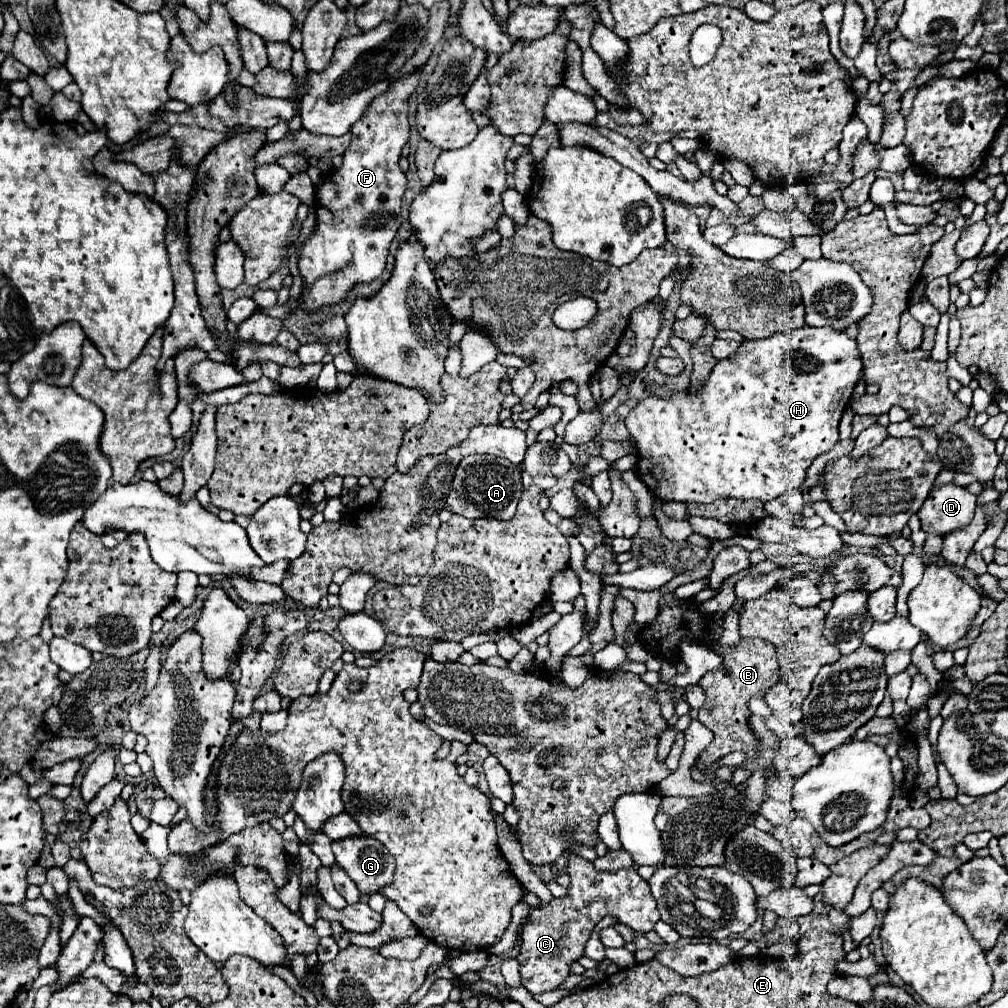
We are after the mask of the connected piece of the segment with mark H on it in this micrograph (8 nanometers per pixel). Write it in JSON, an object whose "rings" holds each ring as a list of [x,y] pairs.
{"rings":[[[806,325],[796,331],[776,333],[768,339],[744,341],[730,359],[716,363],[708,383],[696,395],[680,393],[680,395],[672,395],[668,399],[648,397],[630,411],[630,415],[626,417],[626,427],[638,445],[638,475],[642,477],[642,481],[650,489],[650,493],[662,501],[706,503],[706,505],[716,499],[728,499],[728,497],[772,501],[772,499],[780,497],[784,491],[788,491],[790,487],[802,487],[804,479],[806,479],[806,469],[812,465],[812,461],[818,455],[826,453],[838,441],[838,423],[842,419],[842,413],[850,407],[852,391],[860,379],[860,373],[862,373],[862,359],[860,359],[856,341],[850,339],[844,331],[832,331],[832,327],[808,327]]]}

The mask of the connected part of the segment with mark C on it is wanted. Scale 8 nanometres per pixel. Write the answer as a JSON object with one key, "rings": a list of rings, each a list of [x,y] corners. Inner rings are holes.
{"rings":[[[568,855],[566,871],[570,875],[568,895],[552,899],[546,905],[530,907],[528,919],[522,925],[522,945],[516,961],[520,963],[522,987],[534,993],[558,989],[570,975],[570,963],[584,955],[584,945],[590,939],[594,927],[604,917],[612,915],[618,923],[624,923],[632,931],[648,933],[660,921],[656,899],[652,897],[648,881],[644,881],[636,869],[620,871],[598,871],[588,859]]]}

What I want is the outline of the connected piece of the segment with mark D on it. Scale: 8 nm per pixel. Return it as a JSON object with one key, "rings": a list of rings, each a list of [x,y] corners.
{"rings":[[[956,483],[938,485],[930,491],[928,499],[918,511],[922,531],[946,535],[966,527],[976,509],[976,497]]]}

